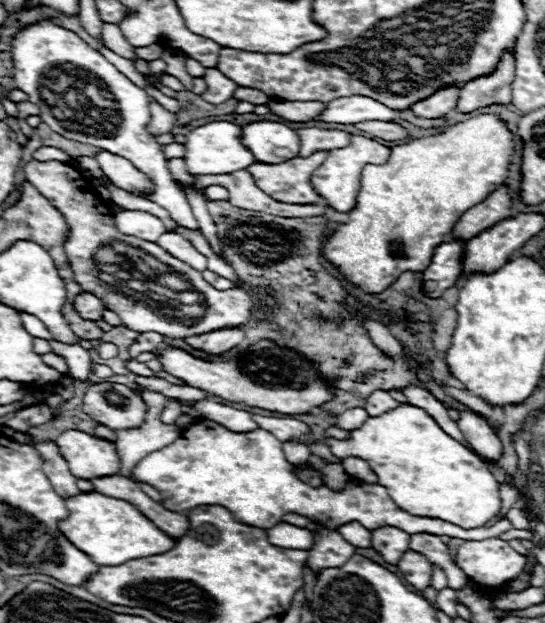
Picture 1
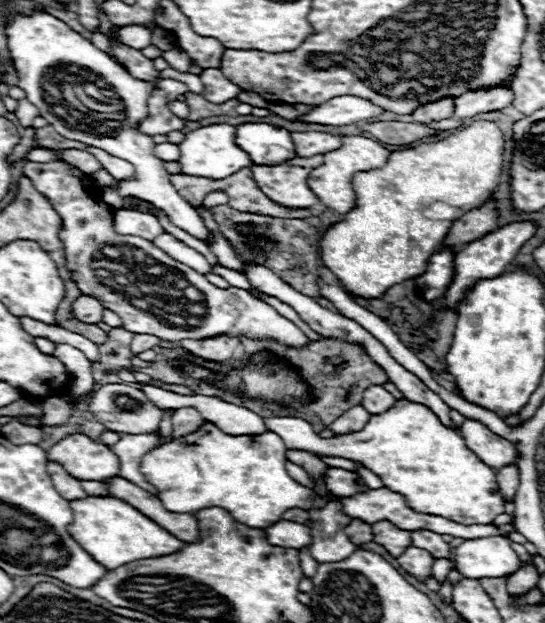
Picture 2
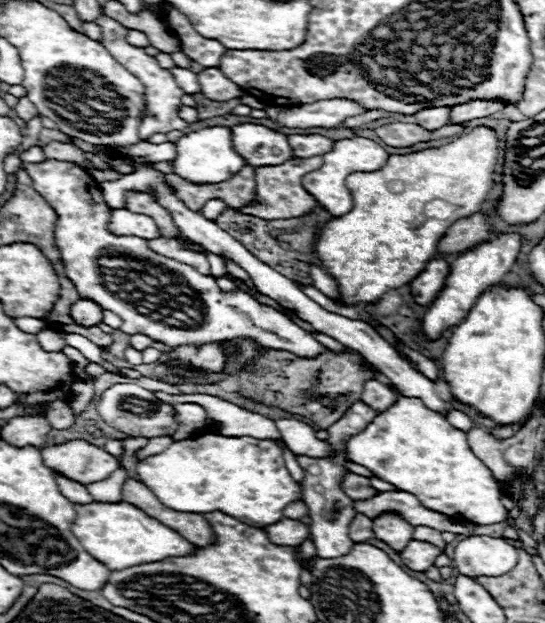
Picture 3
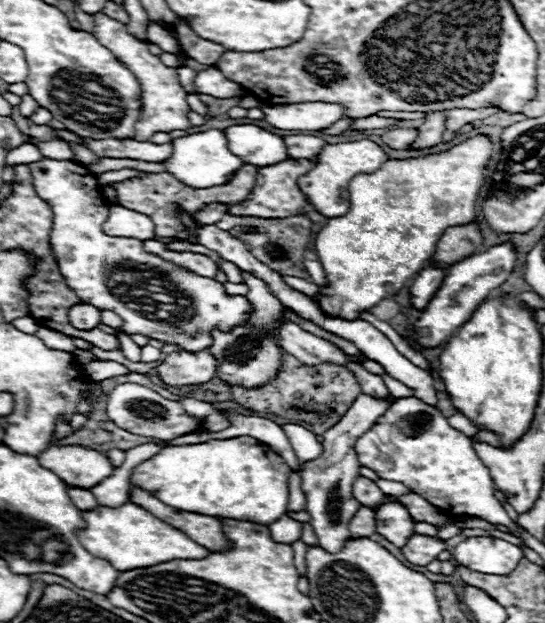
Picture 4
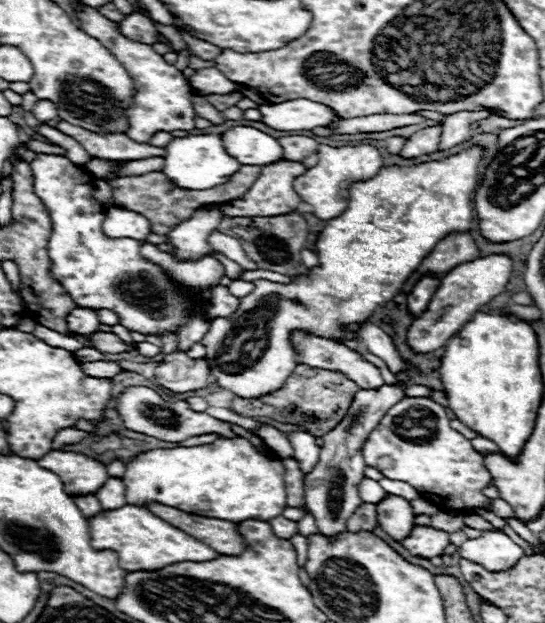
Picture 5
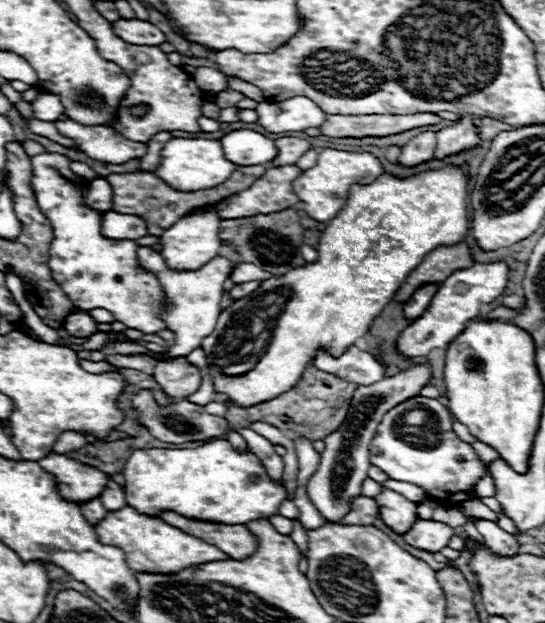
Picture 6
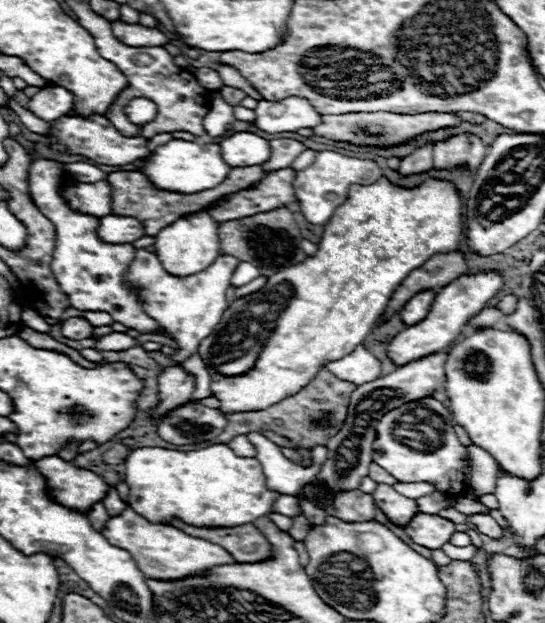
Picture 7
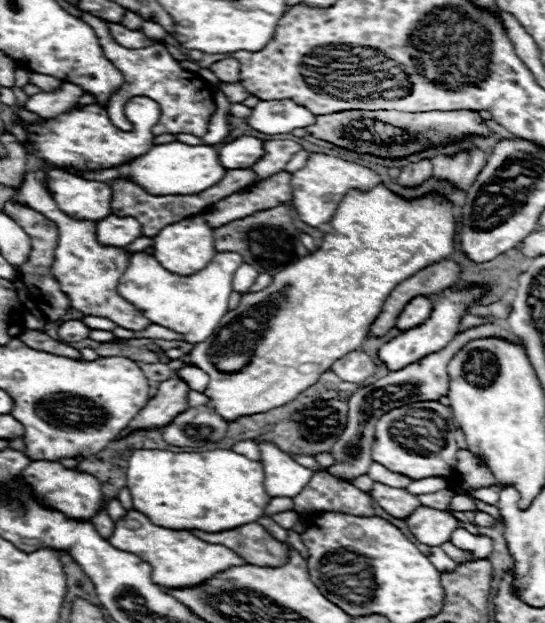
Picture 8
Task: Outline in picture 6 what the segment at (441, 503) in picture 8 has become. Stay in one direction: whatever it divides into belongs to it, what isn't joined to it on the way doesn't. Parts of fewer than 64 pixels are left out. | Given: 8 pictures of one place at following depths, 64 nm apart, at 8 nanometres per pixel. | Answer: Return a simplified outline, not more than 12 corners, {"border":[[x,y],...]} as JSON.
{"border":[[437,500],[417,503],[417,517],[429,520],[438,508]]}

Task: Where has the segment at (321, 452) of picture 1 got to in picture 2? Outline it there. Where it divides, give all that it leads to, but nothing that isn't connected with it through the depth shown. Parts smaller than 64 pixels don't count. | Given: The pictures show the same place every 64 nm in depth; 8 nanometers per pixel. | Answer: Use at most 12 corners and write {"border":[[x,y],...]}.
{"border":[[317,457],[330,467],[353,472],[356,465],[351,460],[339,457]]}

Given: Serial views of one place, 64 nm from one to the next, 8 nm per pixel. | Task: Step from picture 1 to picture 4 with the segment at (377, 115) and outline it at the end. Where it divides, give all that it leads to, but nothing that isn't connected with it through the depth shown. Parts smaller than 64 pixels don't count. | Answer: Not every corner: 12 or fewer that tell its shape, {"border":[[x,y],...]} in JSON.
{"border":[[332,102],[262,106],[280,130],[322,130],[344,116]]}

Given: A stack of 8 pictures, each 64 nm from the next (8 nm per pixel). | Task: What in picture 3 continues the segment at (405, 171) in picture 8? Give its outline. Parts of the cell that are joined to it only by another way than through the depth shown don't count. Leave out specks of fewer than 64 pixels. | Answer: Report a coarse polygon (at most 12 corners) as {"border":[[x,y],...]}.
{"border":[[450,106],[416,112],[416,122],[436,130],[450,120]]}

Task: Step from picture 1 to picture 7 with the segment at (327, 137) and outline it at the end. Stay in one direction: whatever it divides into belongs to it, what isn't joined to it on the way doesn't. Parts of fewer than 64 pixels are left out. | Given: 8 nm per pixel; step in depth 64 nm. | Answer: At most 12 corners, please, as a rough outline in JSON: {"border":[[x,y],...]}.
{"border":[[290,138],[272,140],[266,172],[288,168],[306,150]]}

